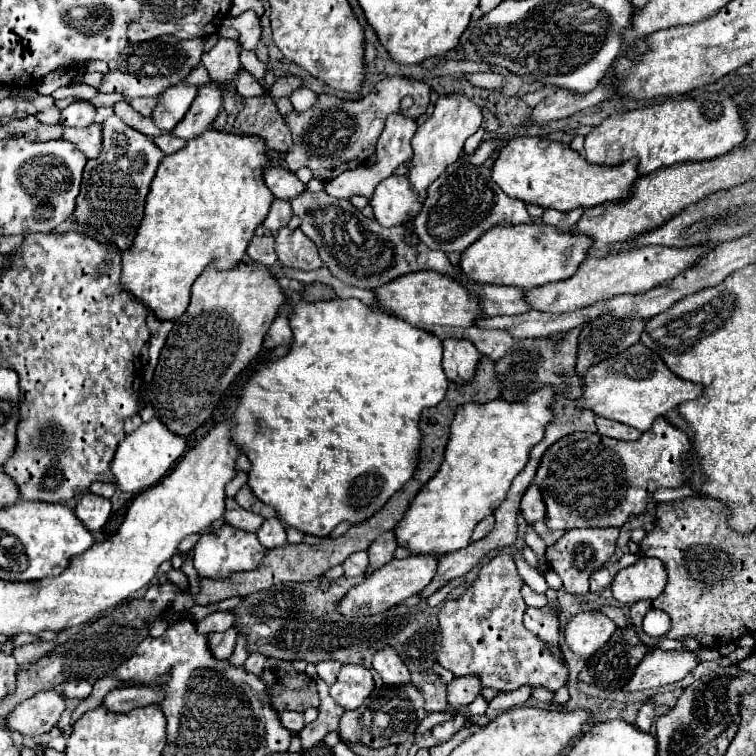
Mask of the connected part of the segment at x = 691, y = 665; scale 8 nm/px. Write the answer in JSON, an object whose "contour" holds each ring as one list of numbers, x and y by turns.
{"contour":[[652,650,634,672,634,678,626,684,626,690,650,690,666,684,674,684,686,678,698,664,700,656,696,652,680,650]]}

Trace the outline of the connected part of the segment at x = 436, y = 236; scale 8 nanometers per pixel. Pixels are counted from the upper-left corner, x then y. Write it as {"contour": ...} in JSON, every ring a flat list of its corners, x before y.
{"contour":[[458,160,430,184,422,212,416,216,414,226,420,240,430,250,464,252,470,244,478,240,478,236,482,236,492,226,530,222,532,218,526,212,526,204,504,194,500,186,492,180,488,166,474,166]]}

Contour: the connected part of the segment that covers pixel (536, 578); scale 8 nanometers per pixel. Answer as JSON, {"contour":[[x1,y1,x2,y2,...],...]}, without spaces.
{"contour":[[516,554,516,556,514,556,514,562,516,562,516,568,518,568,518,574,524,578,524,582,526,582,534,592,544,594,544,592,548,590,548,584,546,584,546,580,544,580,544,576,542,576,536,568,532,568,532,566,522,558,522,554]]}

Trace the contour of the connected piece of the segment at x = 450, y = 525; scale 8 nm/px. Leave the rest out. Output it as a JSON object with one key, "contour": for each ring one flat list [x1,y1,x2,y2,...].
{"contour":[[544,386,542,390,534,392,526,404,510,404,498,398,494,402,488,402,486,406,464,406,462,410,458,410,454,422,450,424,450,438,440,470,430,478,430,482,420,490,420,494,416,494,414,502,410,502,406,514,402,516,402,522,394,528,398,546,408,548,410,554,430,554,436,558,466,548,470,544,474,526,502,504,514,476,518,476,526,466,532,446,542,440,544,428,552,418,548,408,552,398,554,392,550,390,550,386]]}

